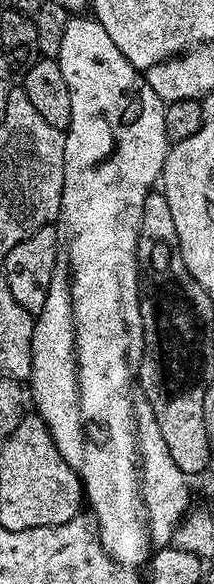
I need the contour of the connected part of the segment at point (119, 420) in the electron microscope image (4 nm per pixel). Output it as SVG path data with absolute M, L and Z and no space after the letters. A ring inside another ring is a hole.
M93 16L71 17L68 28L64 28L64 40L60 43L60 52L56 61L60 64L60 72L64 72L64 80L68 80L68 88L72 96L72 120L66 125L64 140L64 188L60 200L60 212L56 229L58 232L58 259L52 276L52 288L48 288L48 300L44 300L44 308L34 319L32 332L32 368L28 379L28 394L32 399L33 409L42 417L44 424L48 424L52 440L68 460L68 464L82 481L85 501L98 521L98 538L102 546L122 566L131 568L141 567L149 562L150 555L155 550L167 545L178 523L186 517L191 509L190 486L188 476L176 468L176 460L168 453L164 440L160 436L160 426L156 424L156 416L152 416L152 406L144 396L142 387L138 384L136 366L132 360L142 357L142 313L140 312L140 271L138 268L138 237L140 224L144 216L144 200L155 189L159 181L168 143L164 132L164 112L166 103L144 80L144 76L112 44L112 36L104 32L104 28Z

